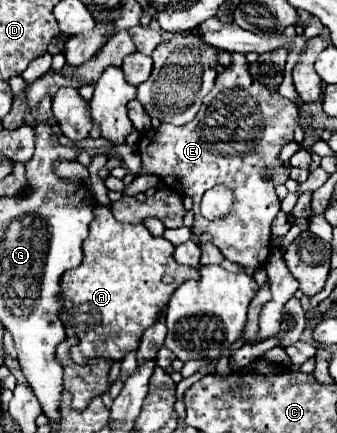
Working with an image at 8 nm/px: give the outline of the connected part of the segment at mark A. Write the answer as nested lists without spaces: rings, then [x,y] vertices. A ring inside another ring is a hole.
[[[106,206],[94,208],[90,236],[82,246],[82,264],[64,272],[60,282],[60,322],[68,336],[92,342],[100,358],[122,360],[130,350],[136,350],[142,332],[166,310],[172,292],[182,282],[200,278],[198,268],[174,262],[174,246],[166,238],[154,238],[144,224],[118,222]],[[164,278],[172,278],[172,282],[164,282]]]

